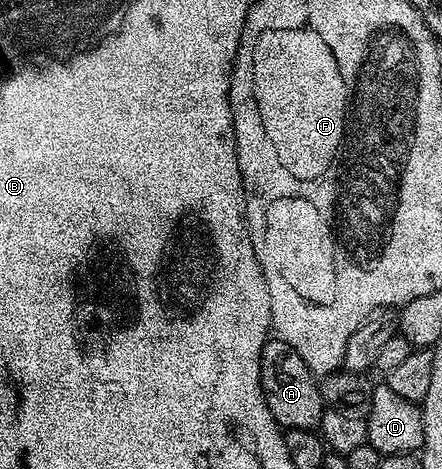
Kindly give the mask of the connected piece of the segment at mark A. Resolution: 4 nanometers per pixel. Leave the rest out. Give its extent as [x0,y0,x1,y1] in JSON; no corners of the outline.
[261,338,325,429]

